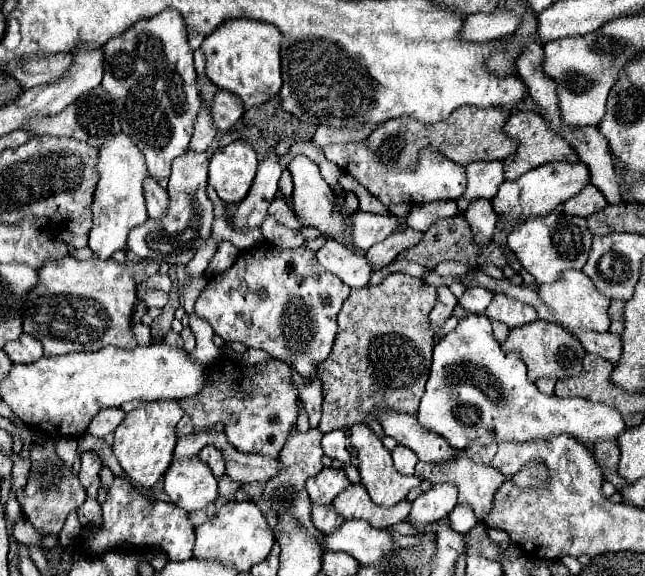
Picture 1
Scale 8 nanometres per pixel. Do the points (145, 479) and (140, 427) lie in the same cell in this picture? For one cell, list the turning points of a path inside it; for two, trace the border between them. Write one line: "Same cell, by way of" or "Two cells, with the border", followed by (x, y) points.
Same cell, by way of (141, 479)

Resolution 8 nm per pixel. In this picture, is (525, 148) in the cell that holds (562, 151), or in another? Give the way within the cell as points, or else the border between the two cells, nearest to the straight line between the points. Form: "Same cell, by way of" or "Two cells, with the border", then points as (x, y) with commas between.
Same cell, by way of (543, 146)

